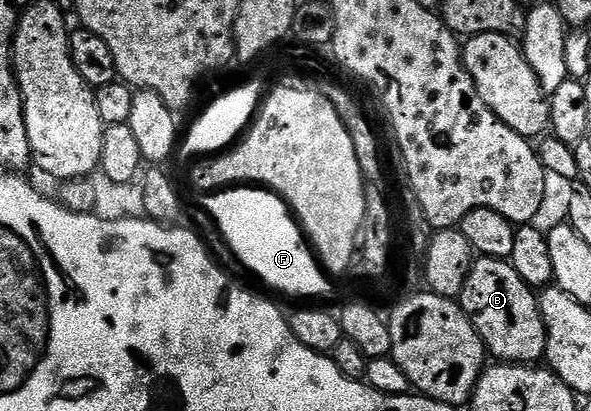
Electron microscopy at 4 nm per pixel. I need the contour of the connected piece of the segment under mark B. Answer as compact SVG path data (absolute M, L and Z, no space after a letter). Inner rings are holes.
M478 258L469 268L469 277L463 285L459 302L469 320L473 322L474 329L479 333L486 352L494 360L526 365L533 365L544 360L547 333L541 316L541 304L534 288L529 287L523 281L523 277L519 277L519 273L515 273L512 263L504 259Z

